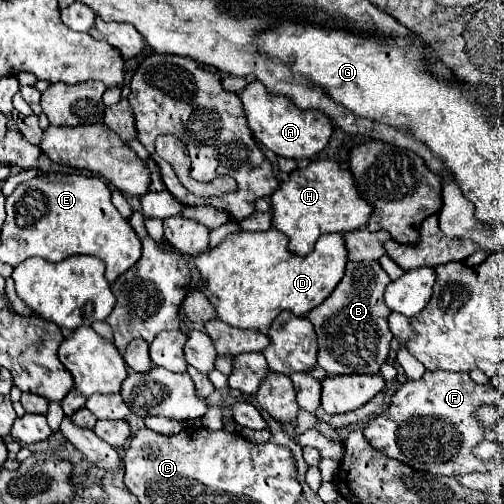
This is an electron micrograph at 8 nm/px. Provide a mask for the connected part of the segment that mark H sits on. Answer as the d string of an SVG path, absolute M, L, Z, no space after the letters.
M330 159L312 161L306 167L294 169L288 181L280 183L272 193L270 205L272 225L290 239L288 249L296 255L308 255L324 233L346 233L366 227L368 215L372 213L372 207L358 195L350 169L342 169Z

